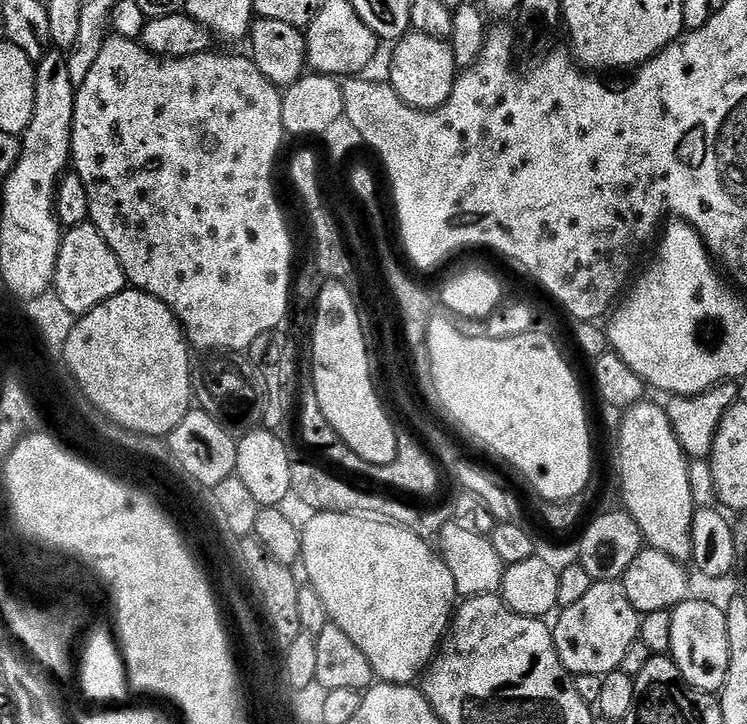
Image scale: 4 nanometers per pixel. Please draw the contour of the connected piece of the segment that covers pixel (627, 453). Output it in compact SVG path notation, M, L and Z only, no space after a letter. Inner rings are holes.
M641 402L623 413L618 429L620 435L620 480L618 487L622 493L622 504L629 516L644 535L647 547L670 554L670 558L681 562L692 559L691 522L697 507L692 502L689 465L674 430L670 418L663 407Z

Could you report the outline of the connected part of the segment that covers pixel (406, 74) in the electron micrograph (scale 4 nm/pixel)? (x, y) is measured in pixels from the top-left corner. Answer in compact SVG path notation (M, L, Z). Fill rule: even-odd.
M409 31L395 41L392 65L388 68L387 79L392 88L411 108L431 110L442 106L454 90L458 75L454 54L448 42L430 38L421 32Z

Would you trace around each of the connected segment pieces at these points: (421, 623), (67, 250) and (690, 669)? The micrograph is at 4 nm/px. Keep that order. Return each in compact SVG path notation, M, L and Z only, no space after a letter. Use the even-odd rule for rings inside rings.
M318 512L309 515L308 521L303 521L300 537L302 538L302 569L308 575L307 583L314 590L318 590L318 598L322 598L322 606L326 606L328 619L331 623L337 624L342 634L350 637L350 642L366 654L366 662L370 662L373 673L386 684L410 684L415 685L421 679L422 673L431 664L436 649L447 632L449 623L454 615L454 609L458 604L454 578L450 578L450 570L446 562L439 556L437 549L432 548L427 539L423 536L416 536L409 528L399 528L397 524L385 522L379 518L369 518L364 514L353 514L352 512Z
M92 223L79 224L78 227L69 228L61 235L52 288L63 305L77 318L125 291L126 281L122 266L118 258L114 258L114 250L106 246L102 234L98 234Z
M685 602L671 609L670 626L671 657L678 670L687 678L692 687L701 690L716 690L724 683L730 653L727 645L727 630L724 625L725 613L711 603Z

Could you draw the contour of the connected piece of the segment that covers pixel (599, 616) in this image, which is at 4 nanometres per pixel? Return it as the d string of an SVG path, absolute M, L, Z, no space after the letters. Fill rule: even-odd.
M615 580L594 582L590 590L574 606L563 609L555 617L552 637L562 666L573 677L596 676L603 678L617 671L632 647L640 639L641 613L626 598L623 583ZM561 615L561 616L560 616ZM560 616L560 617L559 617Z

